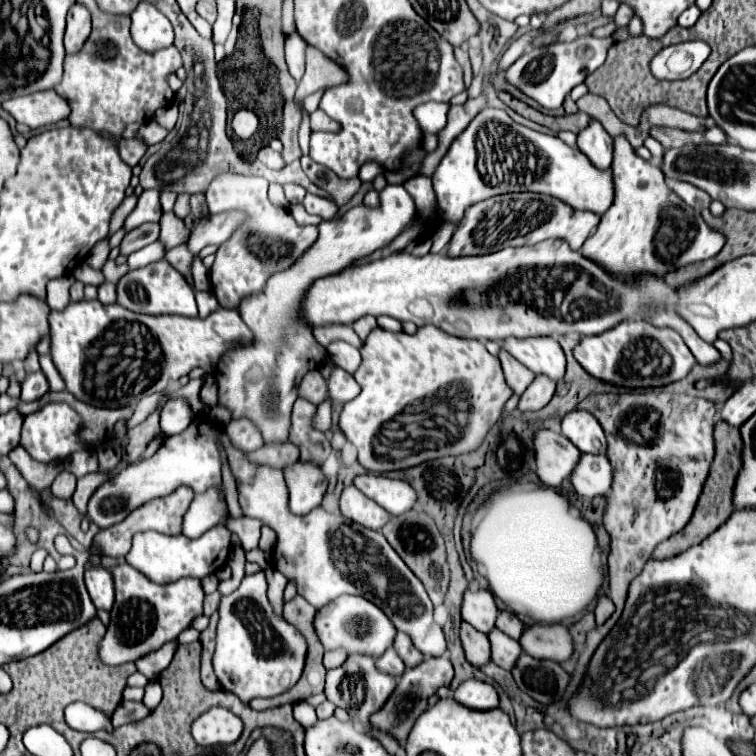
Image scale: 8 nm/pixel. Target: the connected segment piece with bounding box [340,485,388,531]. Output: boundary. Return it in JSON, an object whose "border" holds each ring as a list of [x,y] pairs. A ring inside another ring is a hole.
{"border":[[[350,485],[340,495],[340,513],[354,523],[360,523],[368,529],[382,529],[382,525],[388,521],[388,513],[378,505],[372,503],[366,495],[360,495],[360,491]]]}

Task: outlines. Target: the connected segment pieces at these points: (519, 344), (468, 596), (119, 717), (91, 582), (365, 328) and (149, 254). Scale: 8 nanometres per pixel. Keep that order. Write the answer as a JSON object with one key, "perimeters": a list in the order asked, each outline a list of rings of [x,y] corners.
{"perimeters":[[[[528,337],[504,339],[504,349],[524,363],[536,375],[548,375],[554,381],[560,381],[566,371],[566,357],[560,343],[552,337]]],[[[466,589],[460,613],[462,613],[462,619],[468,621],[472,627],[476,627],[482,633],[488,633],[490,629],[494,629],[498,607],[490,591]]],[[[123,700],[112,715],[112,725],[120,727],[126,723],[134,723],[134,721],[144,719],[149,713],[150,711],[144,707],[144,703]]],[[[86,569],[84,573],[84,583],[88,587],[90,599],[96,605],[96,609],[110,611],[114,603],[114,585],[112,585],[112,575],[108,569]]],[[[364,315],[364,317],[356,319],[356,321],[352,323],[352,327],[354,327],[354,331],[358,333],[358,337],[364,341],[364,339],[368,337],[368,333],[376,327],[376,317],[372,317],[372,315]]],[[[156,241],[156,243],[152,243],[152,245],[140,249],[140,251],[136,251],[136,253],[132,255],[130,269],[146,267],[146,265],[150,265],[150,263],[154,263],[154,261],[160,261],[162,257],[164,257],[164,247],[162,247],[160,241]]]]}

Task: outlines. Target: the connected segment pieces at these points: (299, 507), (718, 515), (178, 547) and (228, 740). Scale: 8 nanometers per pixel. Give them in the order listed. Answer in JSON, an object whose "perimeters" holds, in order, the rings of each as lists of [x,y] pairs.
{"perimeters":[[[[296,463],[282,469],[284,479],[290,489],[290,511],[296,515],[306,515],[322,503],[322,497],[328,489],[328,479],[320,467],[314,463]]],[[[718,421],[714,425],[714,437],[716,437],[716,457],[712,461],[712,471],[708,473],[708,483],[704,483],[704,491],[700,493],[700,503],[696,503],[696,511],[692,515],[692,519],[688,521],[688,527],[684,527],[684,531],[668,537],[664,543],[660,543],[660,547],[656,547],[656,551],[652,551],[652,559],[670,559],[686,549],[690,549],[692,545],[702,543],[712,531],[716,531],[716,527],[720,527],[732,513],[732,487],[736,483],[740,465],[742,465],[742,439],[740,439],[740,431],[738,427],[728,425],[726,421]]],[[[216,525],[208,529],[198,539],[188,539],[186,535],[164,535],[164,533],[140,533],[132,539],[132,551],[126,555],[126,563],[134,569],[142,571],[152,583],[166,585],[174,583],[182,577],[202,579],[210,573],[216,573],[226,565],[230,555],[230,531],[224,525]]],[[[212,707],[192,723],[192,737],[202,747],[232,745],[240,739],[244,723],[238,715],[224,707]]]]}

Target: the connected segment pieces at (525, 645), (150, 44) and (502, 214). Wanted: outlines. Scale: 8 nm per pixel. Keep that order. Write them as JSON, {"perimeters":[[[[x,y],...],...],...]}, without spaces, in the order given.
{"perimeters":[[[[530,625],[518,639],[524,653],[536,659],[566,661],[572,655],[572,637],[564,625]]],[[[140,1],[132,17],[132,39],[142,51],[156,51],[172,45],[174,31],[170,21],[150,3]]],[[[504,193],[492,199],[484,199],[468,207],[464,219],[458,223],[450,243],[448,255],[450,257],[464,257],[464,255],[488,255],[500,251],[504,247],[522,247],[534,245],[542,239],[564,239],[570,243],[574,251],[580,251],[582,243],[588,239],[590,233],[596,231],[600,217],[590,211],[574,211],[570,205],[554,199],[550,195],[540,193]]]]}

